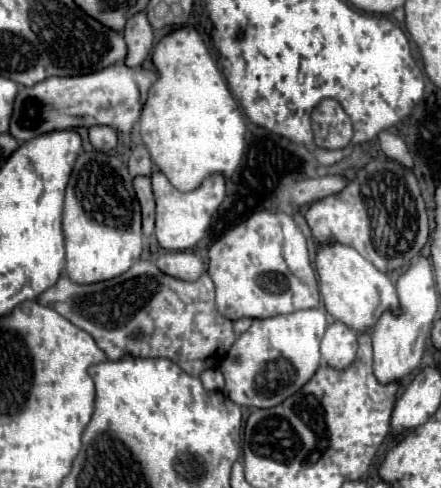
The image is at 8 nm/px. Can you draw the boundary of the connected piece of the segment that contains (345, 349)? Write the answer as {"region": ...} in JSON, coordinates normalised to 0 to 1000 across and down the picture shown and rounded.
{"region":[[[751,660],[728,697],[732,738],[760,758],[782,758],[800,746],[805,721],[810,721],[810,684],[778,660]]]}

